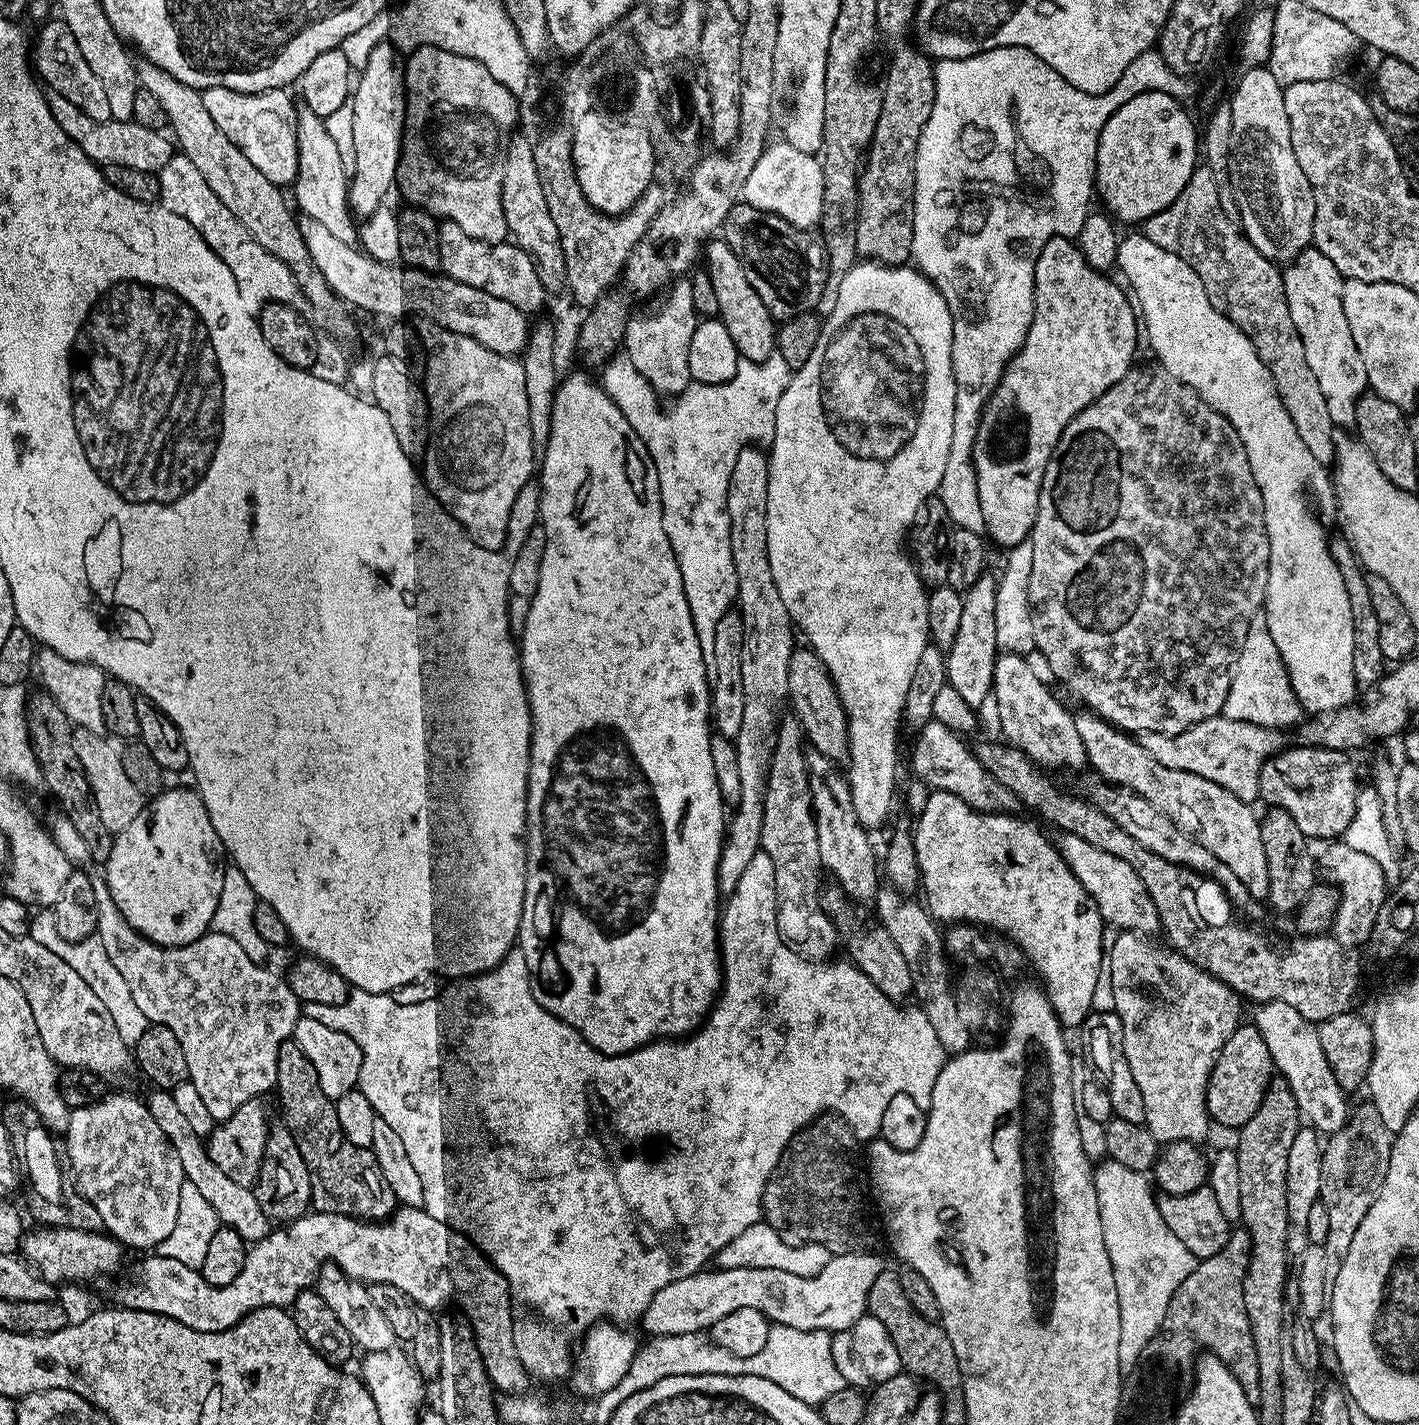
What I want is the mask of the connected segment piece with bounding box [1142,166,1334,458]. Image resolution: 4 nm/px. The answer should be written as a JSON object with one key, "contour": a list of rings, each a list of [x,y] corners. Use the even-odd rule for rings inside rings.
{"contour":[[[1207,166],[1196,167],[1190,174],[1190,182],[1186,182],[1182,194],[1178,194],[1178,198],[1174,198],[1174,202],[1170,202],[1170,206],[1166,206],[1166,210],[1162,210],[1158,214],[1154,214],[1150,217],[1149,220],[1144,221],[1142,225],[1142,235],[1146,238],[1150,238],[1150,242],[1154,242],[1154,246],[1162,246],[1162,250],[1170,250],[1170,254],[1182,258],[1199,274],[1201,280],[1204,281],[1204,289],[1208,292],[1208,297],[1212,305],[1220,312],[1223,312],[1230,322],[1234,322],[1246,333],[1250,338],[1250,342],[1256,347],[1256,352],[1262,358],[1262,362],[1270,370],[1274,386],[1282,398],[1282,406],[1286,406],[1286,414],[1290,414],[1290,422],[1294,422],[1294,430],[1298,430],[1298,438],[1302,438],[1302,442],[1306,442],[1308,449],[1312,451],[1317,458],[1323,457],[1324,448],[1320,444],[1331,445],[1333,443],[1334,425],[1330,418],[1330,409],[1326,407],[1326,398],[1322,398],[1322,386],[1318,386],[1318,378],[1314,378],[1314,370],[1310,370],[1310,362],[1306,362],[1306,350],[1302,346],[1302,338],[1296,333],[1296,327],[1290,318],[1290,306],[1286,302],[1286,290],[1284,289],[1284,277],[1281,269],[1277,267],[1273,261],[1267,260],[1266,257],[1248,241],[1243,231],[1241,231],[1233,221],[1226,218],[1226,214],[1222,210],[1222,202],[1219,200],[1218,185],[1215,182],[1214,174],[1211,169]]]}

